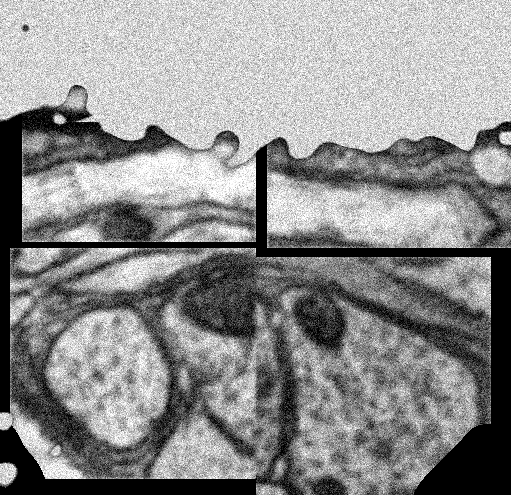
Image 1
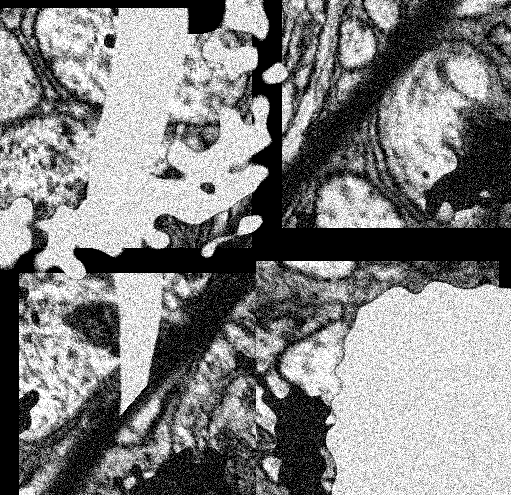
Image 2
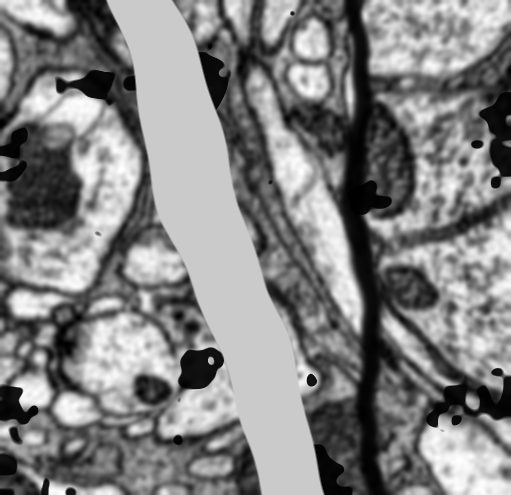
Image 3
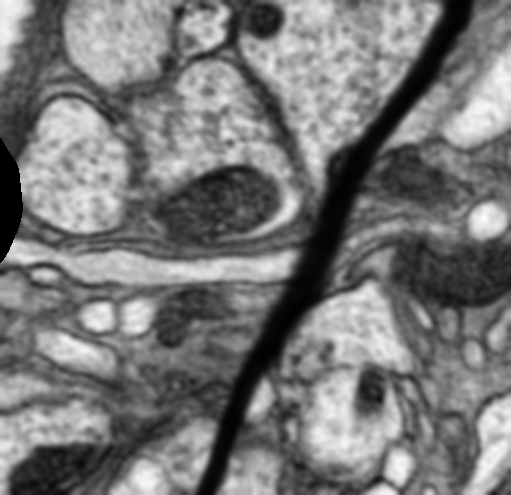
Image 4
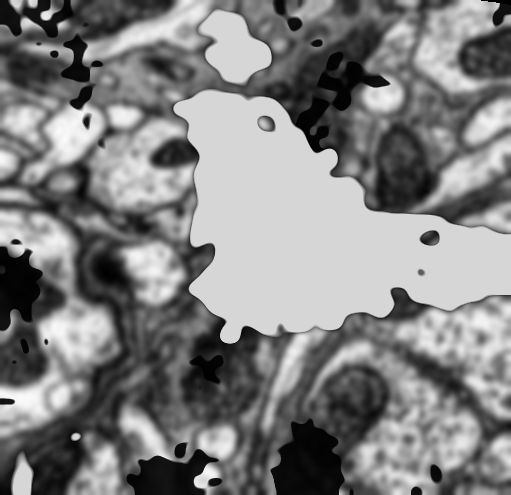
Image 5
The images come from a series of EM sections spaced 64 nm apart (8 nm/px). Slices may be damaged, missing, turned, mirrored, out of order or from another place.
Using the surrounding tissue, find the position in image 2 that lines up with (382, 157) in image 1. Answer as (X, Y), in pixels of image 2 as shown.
(217, 396)

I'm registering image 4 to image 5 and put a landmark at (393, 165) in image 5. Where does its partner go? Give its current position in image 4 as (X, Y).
(414, 193)

